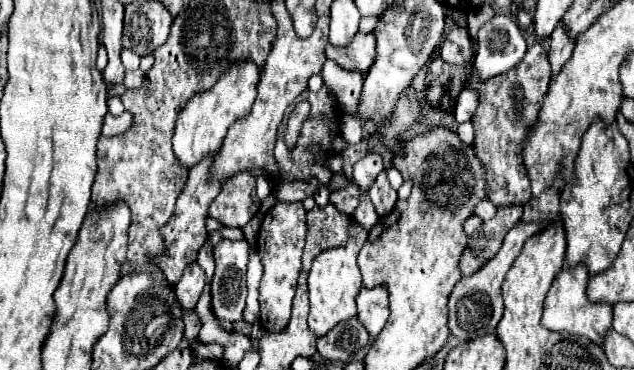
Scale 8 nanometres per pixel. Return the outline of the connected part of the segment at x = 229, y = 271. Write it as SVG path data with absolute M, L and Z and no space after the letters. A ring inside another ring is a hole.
M222 239L214 247L216 271L210 283L212 313L222 321L240 321L246 301L246 263L250 245L246 239Z

